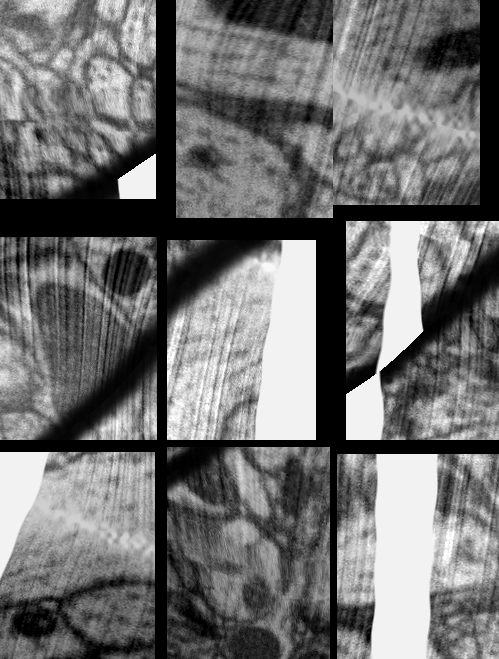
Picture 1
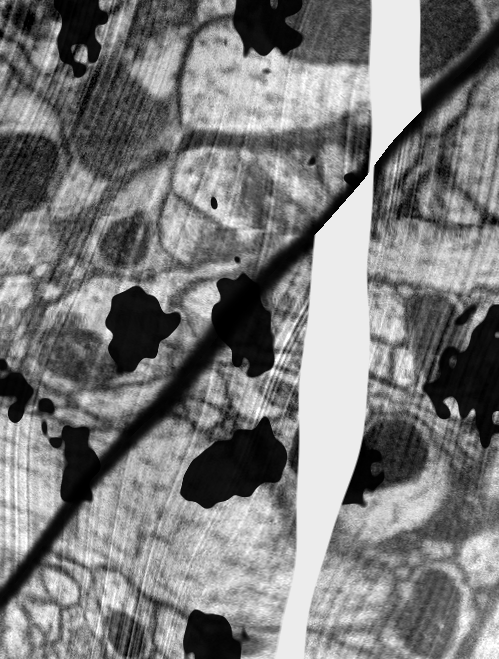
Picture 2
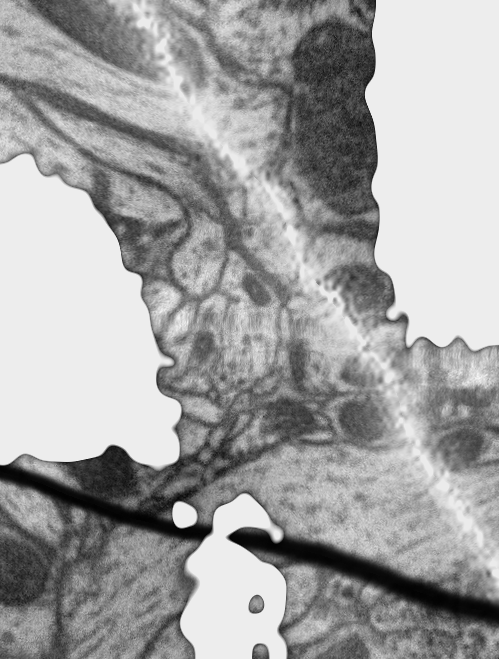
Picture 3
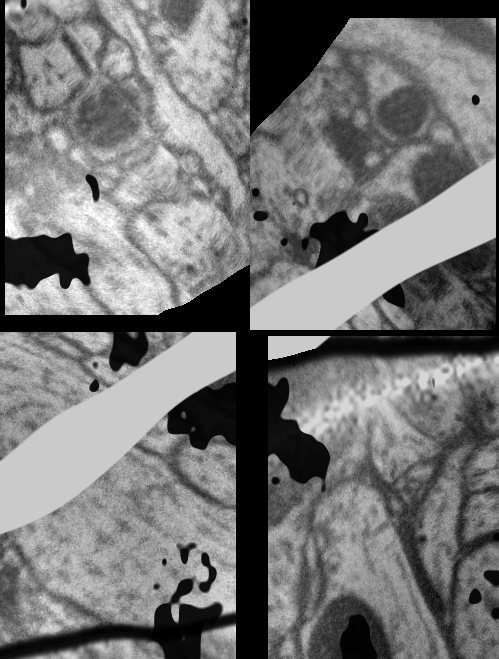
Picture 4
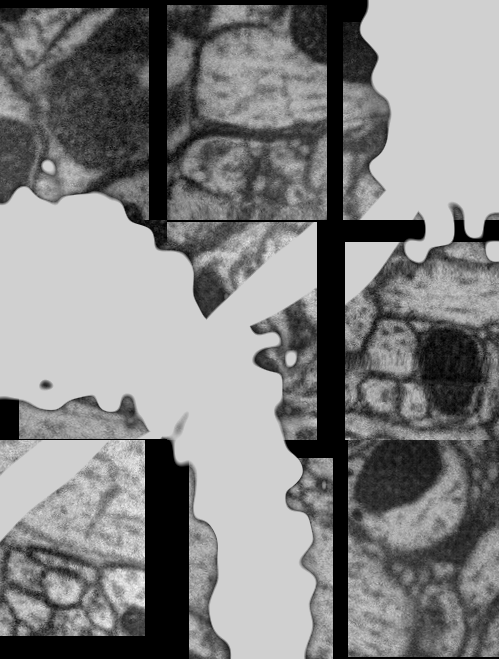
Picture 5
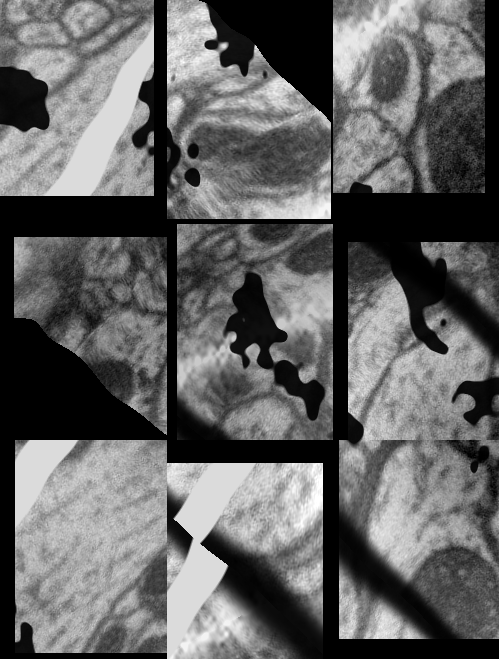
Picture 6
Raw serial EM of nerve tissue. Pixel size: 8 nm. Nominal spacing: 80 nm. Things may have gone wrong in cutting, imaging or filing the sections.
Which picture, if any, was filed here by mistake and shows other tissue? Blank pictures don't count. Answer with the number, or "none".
none

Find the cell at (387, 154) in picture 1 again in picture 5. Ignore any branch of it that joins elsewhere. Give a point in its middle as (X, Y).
(64, 590)

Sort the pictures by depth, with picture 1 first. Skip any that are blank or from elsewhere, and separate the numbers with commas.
1, 4, 3, 6, 5, 2

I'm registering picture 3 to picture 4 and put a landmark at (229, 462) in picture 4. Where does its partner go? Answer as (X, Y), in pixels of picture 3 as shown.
(294, 600)

